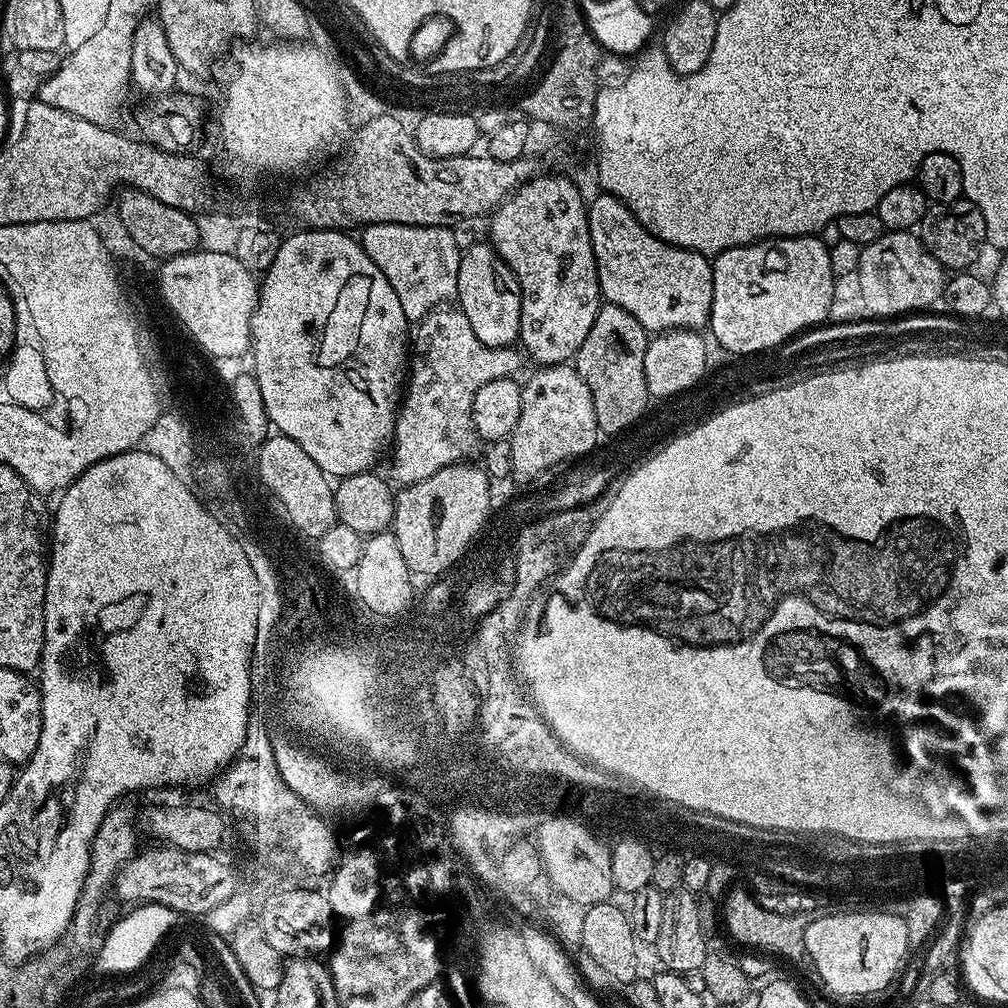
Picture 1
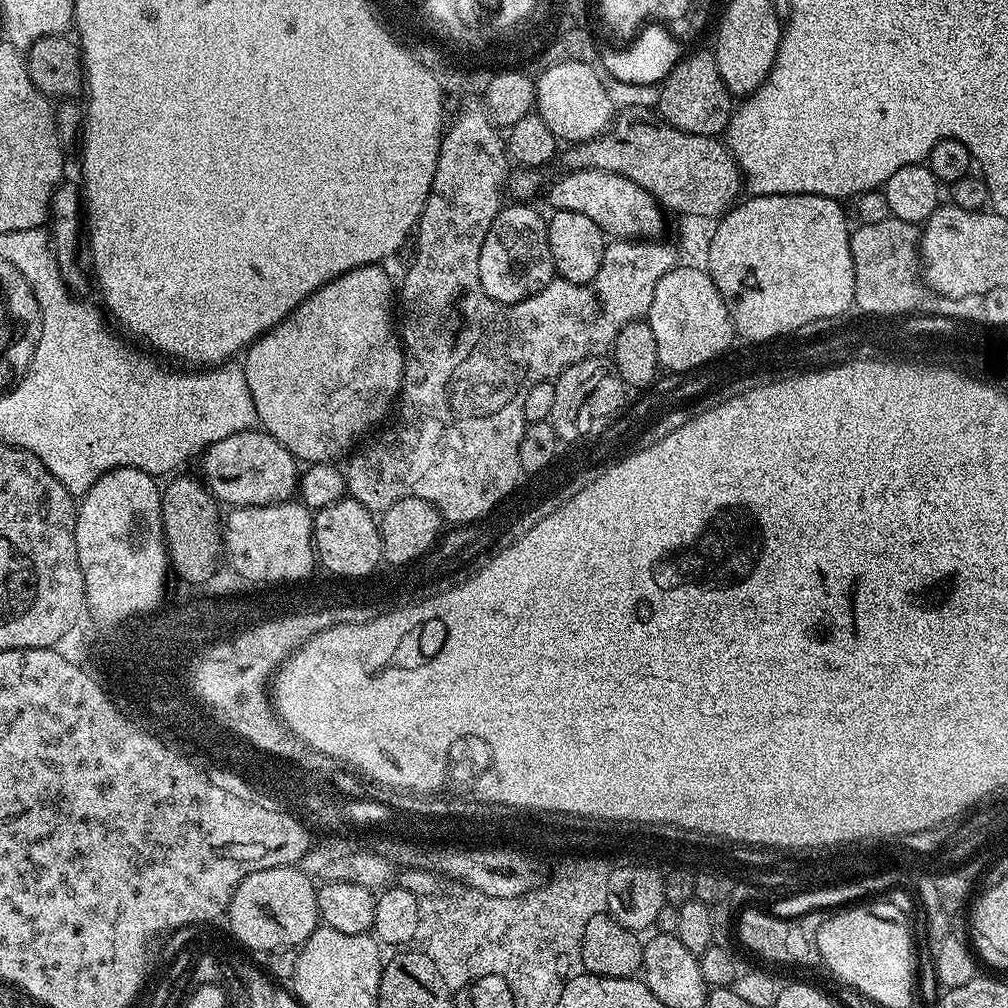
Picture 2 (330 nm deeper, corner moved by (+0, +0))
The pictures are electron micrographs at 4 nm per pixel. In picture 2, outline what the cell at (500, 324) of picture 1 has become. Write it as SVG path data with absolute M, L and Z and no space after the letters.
M531 203L510 204L501 207L478 254L478 278L482 278L482 290L499 304L517 304L537 296L556 276L550 254L547 219L543 215L540 217L531 208Z

